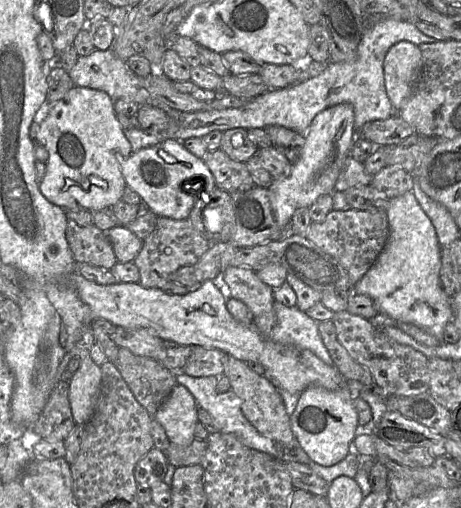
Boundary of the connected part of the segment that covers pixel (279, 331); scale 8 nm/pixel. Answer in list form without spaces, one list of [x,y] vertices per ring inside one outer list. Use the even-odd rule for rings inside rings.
[[[274,301],[276,325],[267,336],[273,342],[307,349],[328,365],[334,365],[318,330],[318,322],[306,312]]]

